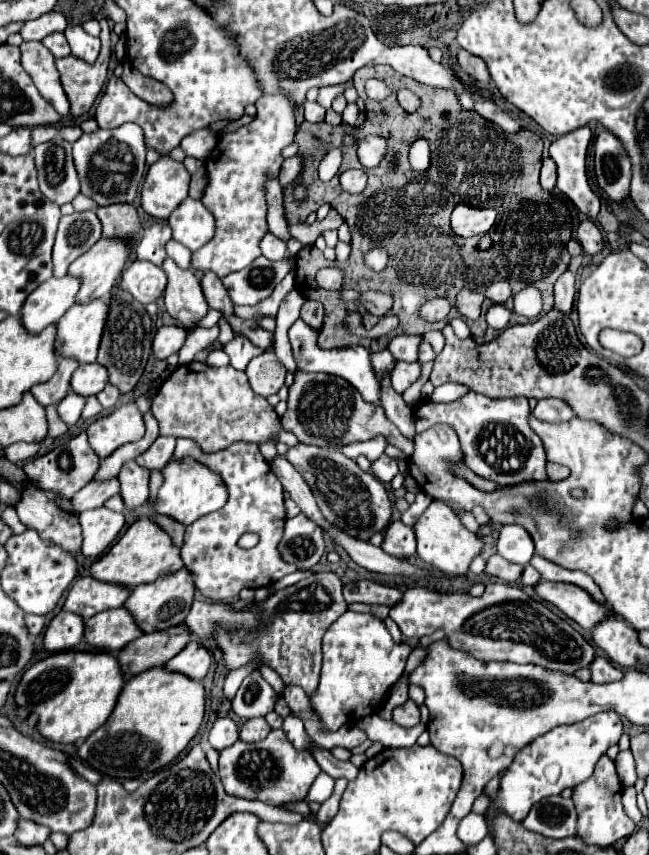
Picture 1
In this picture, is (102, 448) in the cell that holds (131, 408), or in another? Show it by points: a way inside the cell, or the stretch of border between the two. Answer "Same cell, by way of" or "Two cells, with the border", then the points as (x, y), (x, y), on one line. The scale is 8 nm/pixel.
Same cell, by way of (111, 426)

